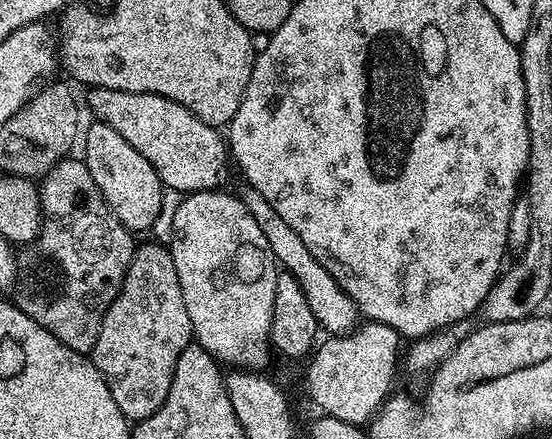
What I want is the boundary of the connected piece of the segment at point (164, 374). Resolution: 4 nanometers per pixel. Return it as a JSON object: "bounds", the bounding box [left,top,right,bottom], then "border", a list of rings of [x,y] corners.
{"bounds":[89,243,193,423],"border":[[[163,243],[153,244],[155,245],[140,244],[131,256],[123,286],[119,288],[117,299],[103,313],[97,343],[89,354],[109,387],[109,395],[113,395],[113,403],[117,403],[121,415],[131,423],[138,423],[153,416],[161,407],[161,403],[165,403],[165,395],[169,395],[171,376],[177,367],[177,359],[181,351],[185,351],[185,347],[193,341],[189,311],[185,311],[177,279],[177,267],[171,258],[170,248]]]}

